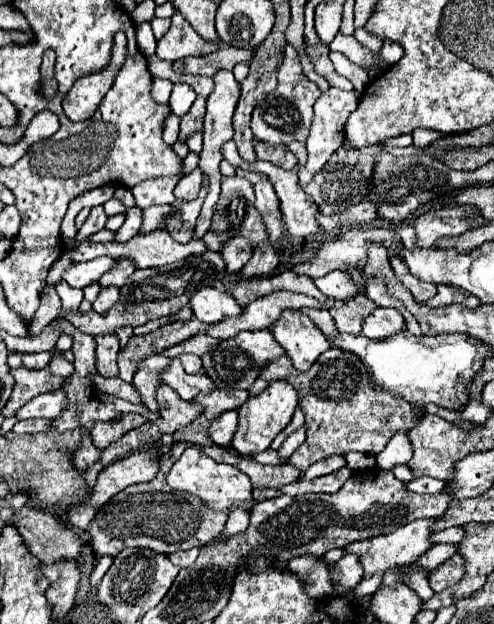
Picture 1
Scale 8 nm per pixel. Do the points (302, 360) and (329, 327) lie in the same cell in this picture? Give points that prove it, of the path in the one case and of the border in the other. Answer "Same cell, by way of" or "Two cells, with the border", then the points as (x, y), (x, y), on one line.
Two cells, with the border (301, 311), (305, 316), (308, 316), (316, 324), (316, 326), (320, 328), (320, 330), (322, 330), (324, 335), (328, 336)

